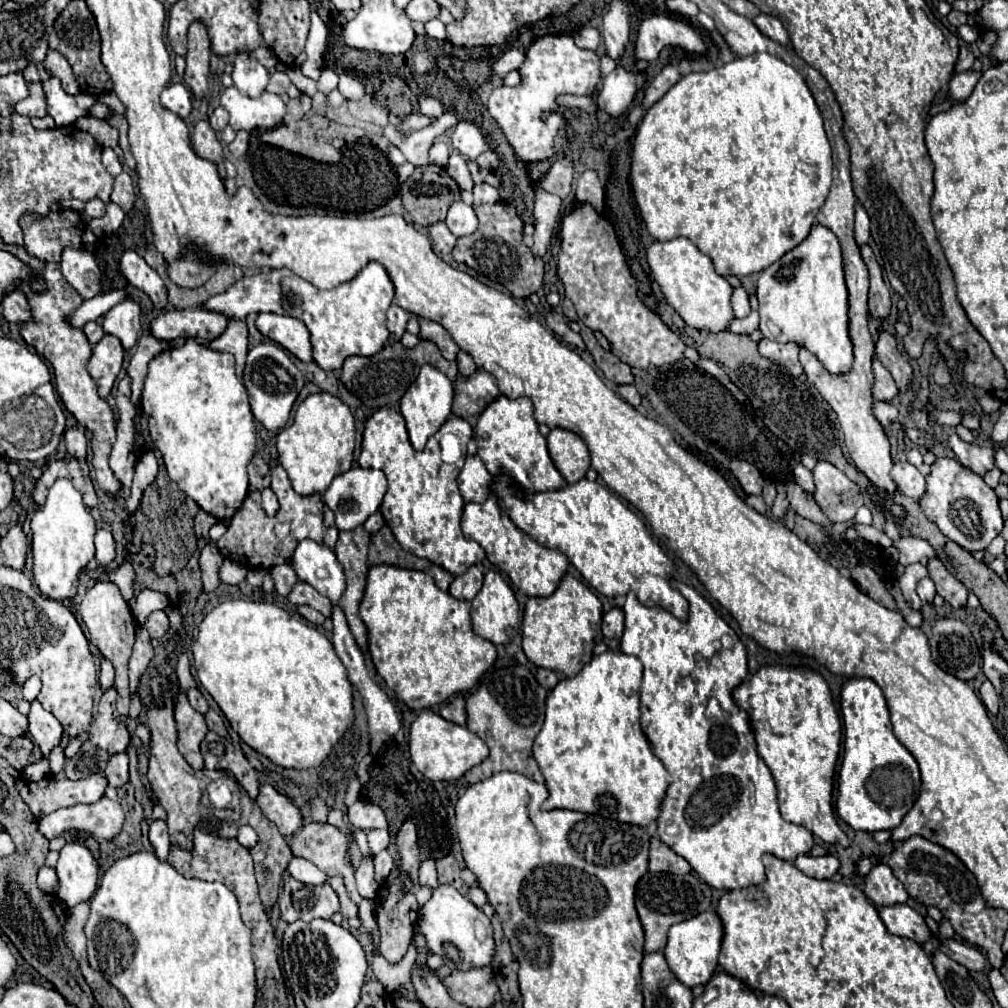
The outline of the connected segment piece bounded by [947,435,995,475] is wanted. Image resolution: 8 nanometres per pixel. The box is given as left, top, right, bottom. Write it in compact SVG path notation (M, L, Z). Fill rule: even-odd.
M949 435L947 445L955 453L957 461L963 467L975 471L977 475L983 475L985 471L995 467L995 463L993 463L993 449L989 449L989 447L979 447L979 445L965 443L957 435Z

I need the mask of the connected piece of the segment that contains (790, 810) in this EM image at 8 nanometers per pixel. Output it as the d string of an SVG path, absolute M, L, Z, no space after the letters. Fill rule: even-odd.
M763 667L751 681L733 689L733 699L747 711L757 739L757 753L775 777L781 817L803 825L825 845L839 843L849 847L851 841L833 815L833 779L841 749L841 721L823 677L803 667Z

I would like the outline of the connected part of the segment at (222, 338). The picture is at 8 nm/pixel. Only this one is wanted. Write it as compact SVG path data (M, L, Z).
M231 319L225 333L219 335L215 341L211 341L211 349L215 351L227 351L231 355L235 355L237 361L237 373L239 377L243 375L243 367L245 367L245 357L247 357L247 325L239 319Z

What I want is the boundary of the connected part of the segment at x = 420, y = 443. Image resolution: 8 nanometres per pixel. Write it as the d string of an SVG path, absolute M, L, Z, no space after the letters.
M430 397L405 404L401 415L405 417L411 445L421 451L427 439L439 431L439 427L451 415L453 397Z

